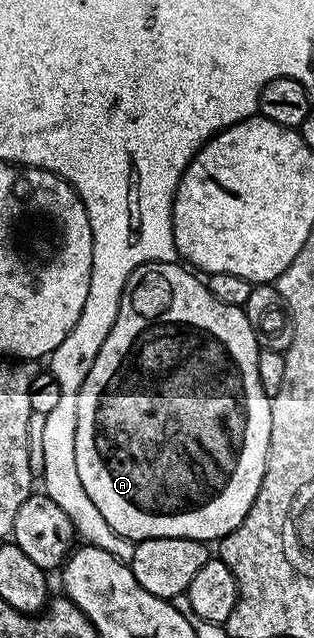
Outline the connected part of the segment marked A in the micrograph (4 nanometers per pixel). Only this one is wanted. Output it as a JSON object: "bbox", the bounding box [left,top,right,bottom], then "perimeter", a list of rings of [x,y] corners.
{"bbox":[75,261,271,543],"perimeter":[[[152,261],[141,265],[129,276],[121,293],[119,315],[115,315],[115,323],[107,339],[103,339],[103,347],[99,347],[99,355],[95,355],[91,371],[87,371],[87,379],[83,379],[83,387],[77,396],[75,427],[75,467],[79,471],[79,480],[83,482],[83,491],[87,491],[91,503],[99,507],[99,515],[111,523],[120,537],[128,537],[134,543],[146,541],[149,537],[182,537],[217,543],[243,523],[261,486],[271,439],[271,399],[263,391],[263,383],[259,383],[258,352],[257,336],[255,331],[251,331],[244,308],[221,302],[206,282],[184,264]]]}

